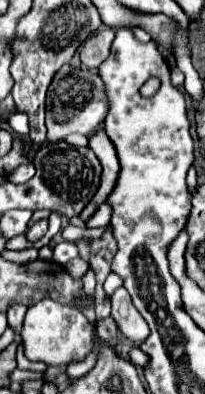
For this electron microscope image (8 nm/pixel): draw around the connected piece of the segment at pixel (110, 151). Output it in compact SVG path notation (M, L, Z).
M98 130L96 134L90 136L90 148L94 150L94 154L98 156L98 160L102 162L104 166L104 172L102 172L102 182L100 182L100 188L98 192L94 194L94 200L90 200L90 204L82 210L80 214L80 220L86 222L94 212L96 208L106 202L106 198L110 196L110 192L114 190L116 186L116 180L118 180L118 172L120 172L120 160L118 160L118 154L116 154L116 148L114 144L110 142L110 138L106 136L104 130Z

